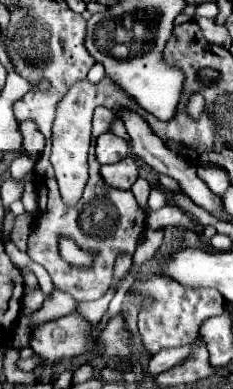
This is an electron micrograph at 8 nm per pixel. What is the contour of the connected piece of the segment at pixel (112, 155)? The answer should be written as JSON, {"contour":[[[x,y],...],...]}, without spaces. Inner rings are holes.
{"contour":[[[105,132],[97,138],[97,160],[101,164],[113,164],[123,160],[129,154],[129,143],[115,136],[113,132]]]}

